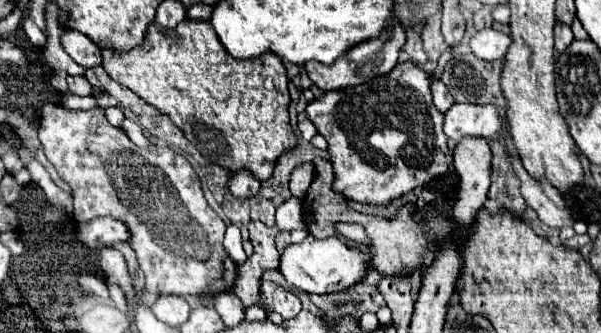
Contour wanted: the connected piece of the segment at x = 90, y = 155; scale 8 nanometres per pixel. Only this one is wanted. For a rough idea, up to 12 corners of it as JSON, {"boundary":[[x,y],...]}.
{"boundary":[[40,105],[78,222],[122,220],[140,296],[216,296],[226,224],[172,148]]}

